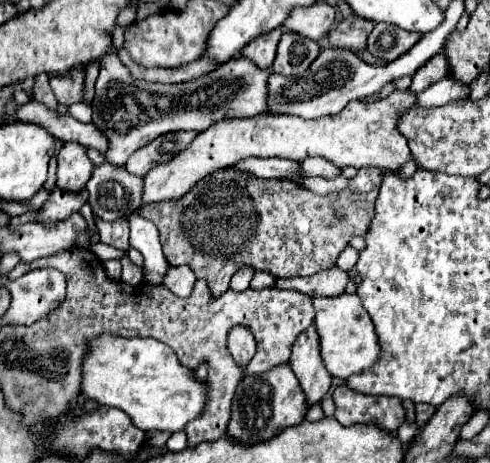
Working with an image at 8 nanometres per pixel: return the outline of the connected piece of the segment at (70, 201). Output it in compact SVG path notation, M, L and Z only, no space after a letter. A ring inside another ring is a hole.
M54 187L50 197L44 201L44 205L38 209L38 217L36 221L42 221L42 225L46 221L64 221L66 217L70 217L72 213L80 211L80 207L88 201L88 193L86 189L72 193L72 191L64 191L60 187Z

